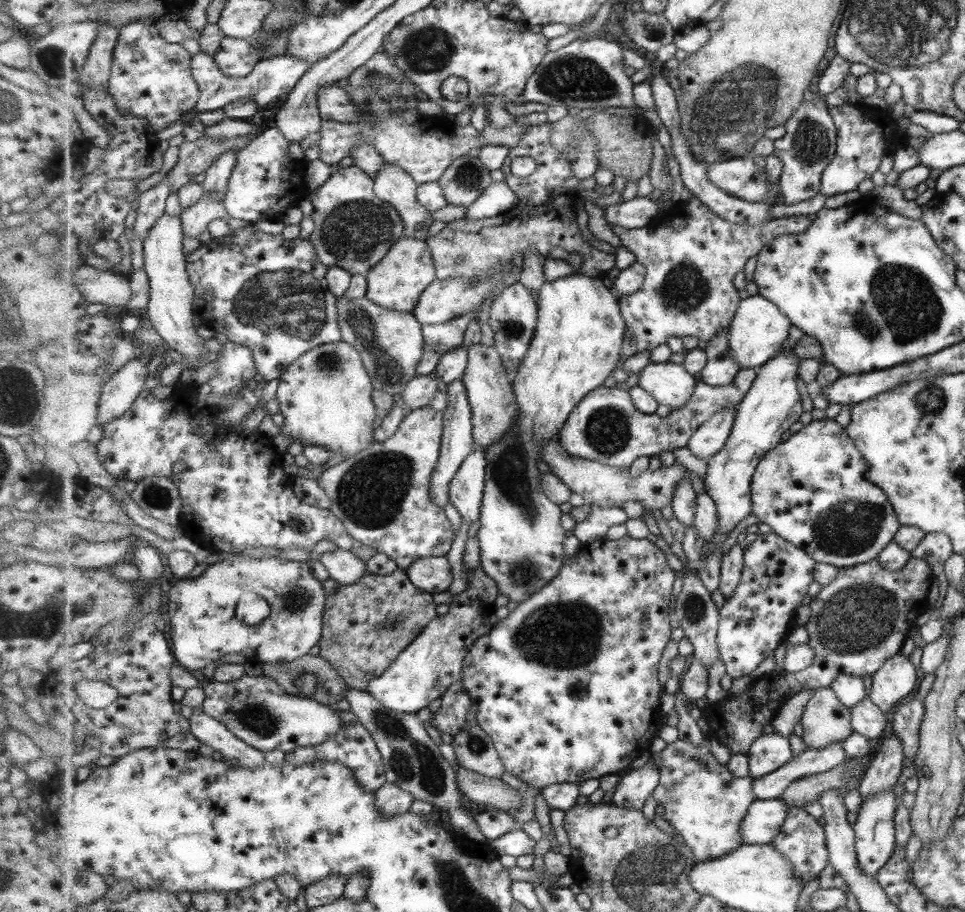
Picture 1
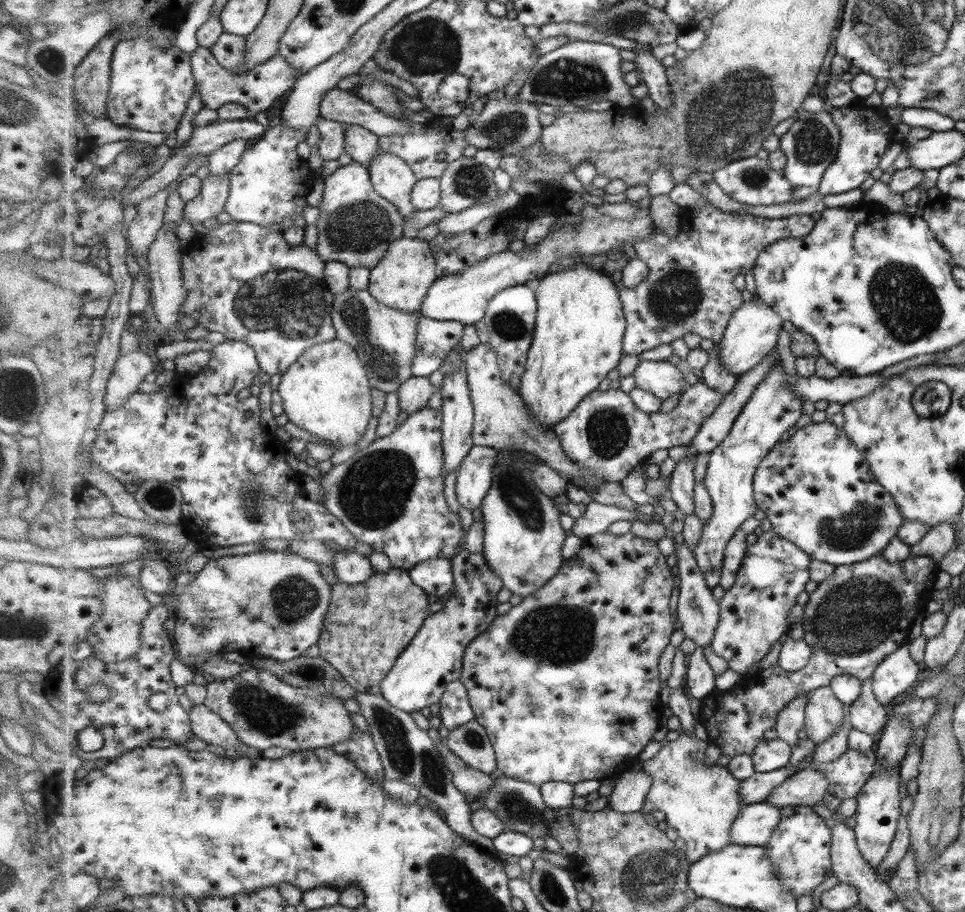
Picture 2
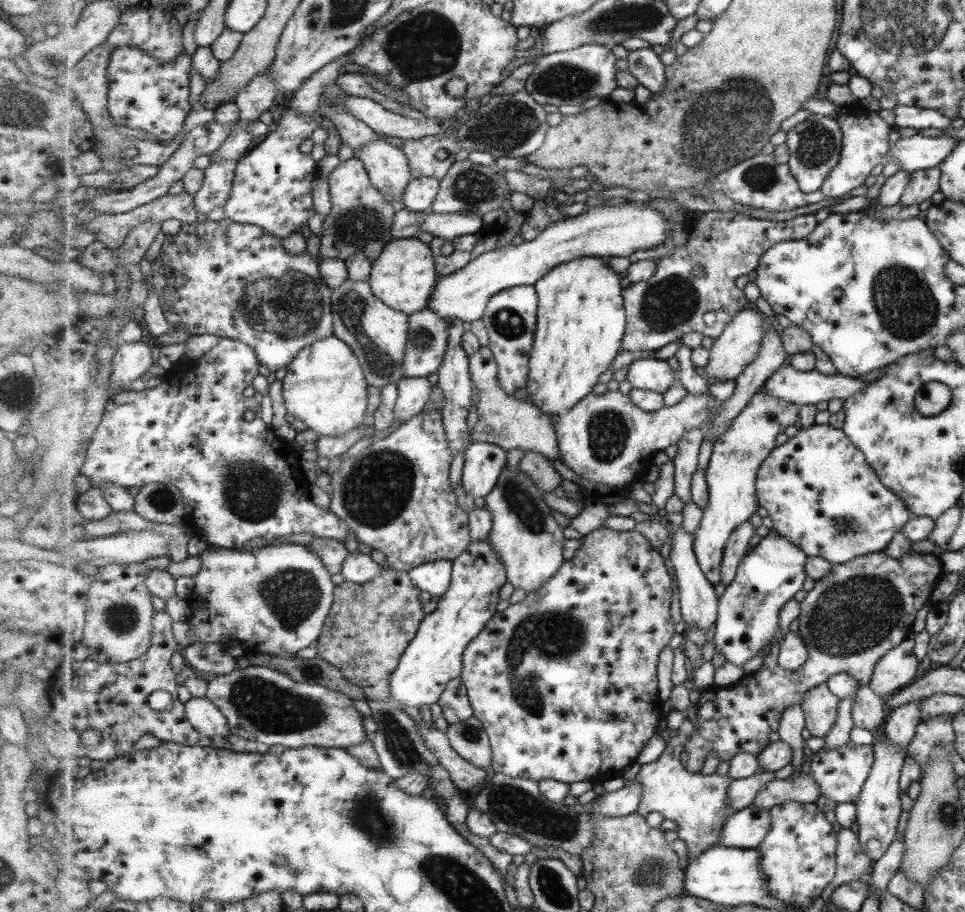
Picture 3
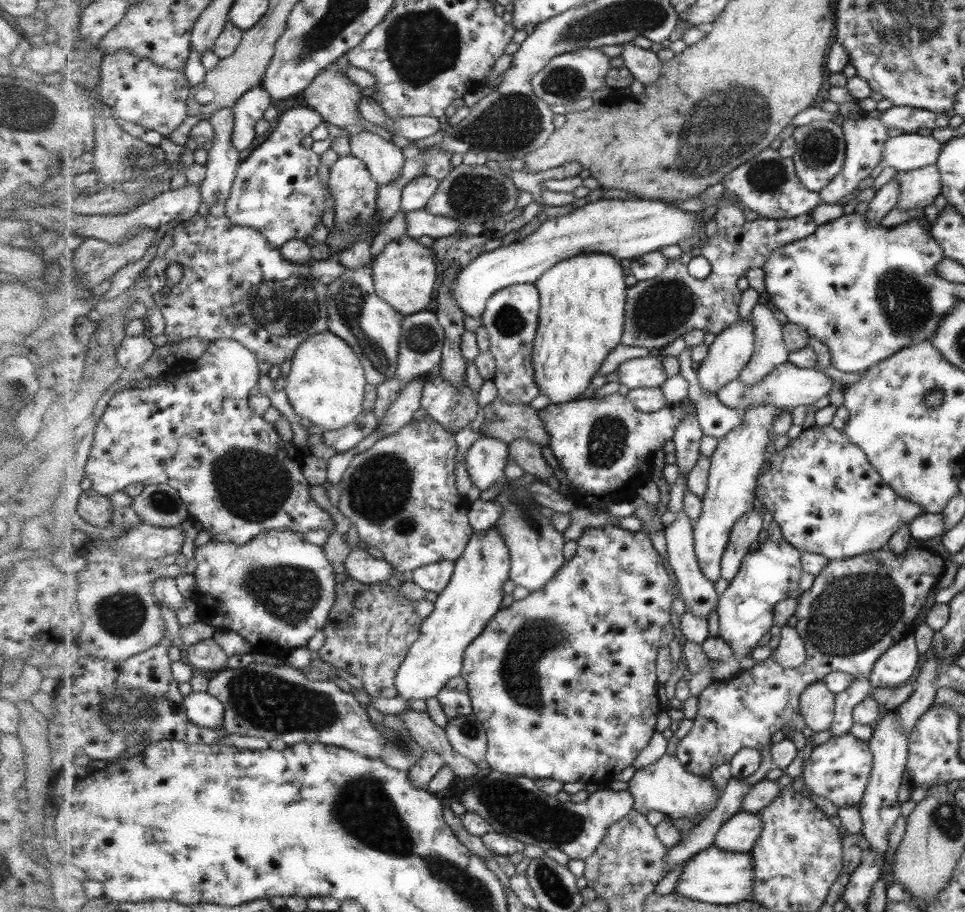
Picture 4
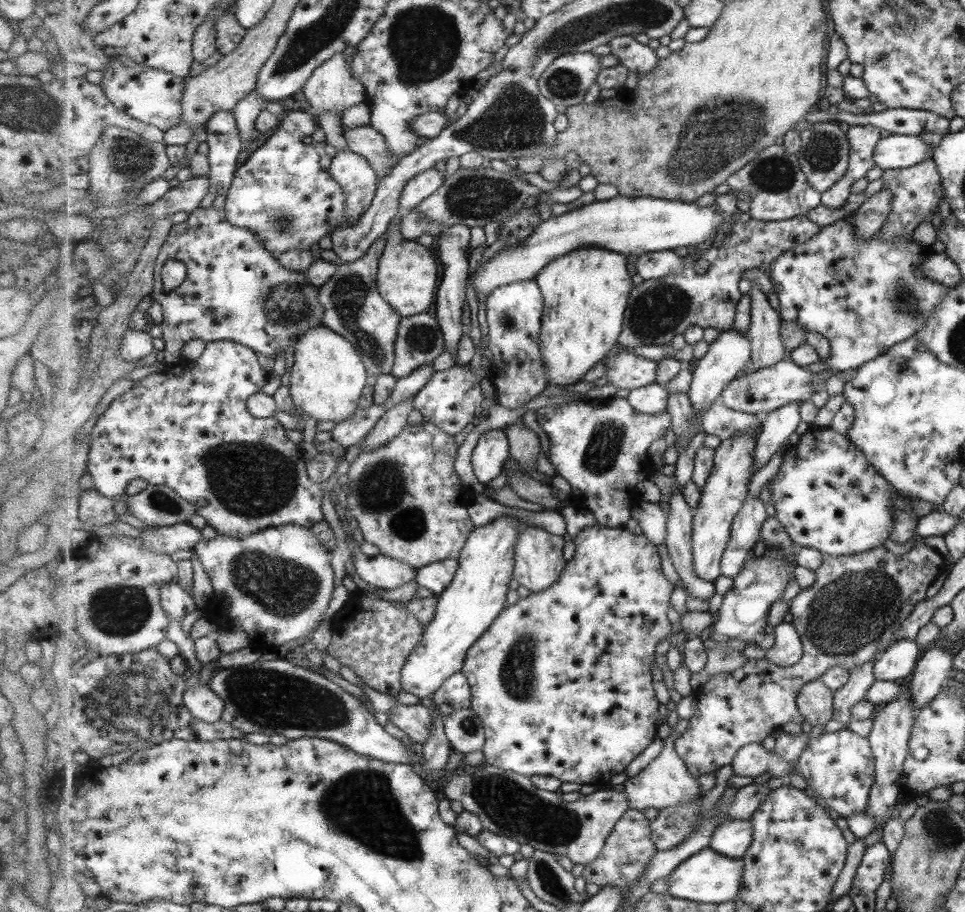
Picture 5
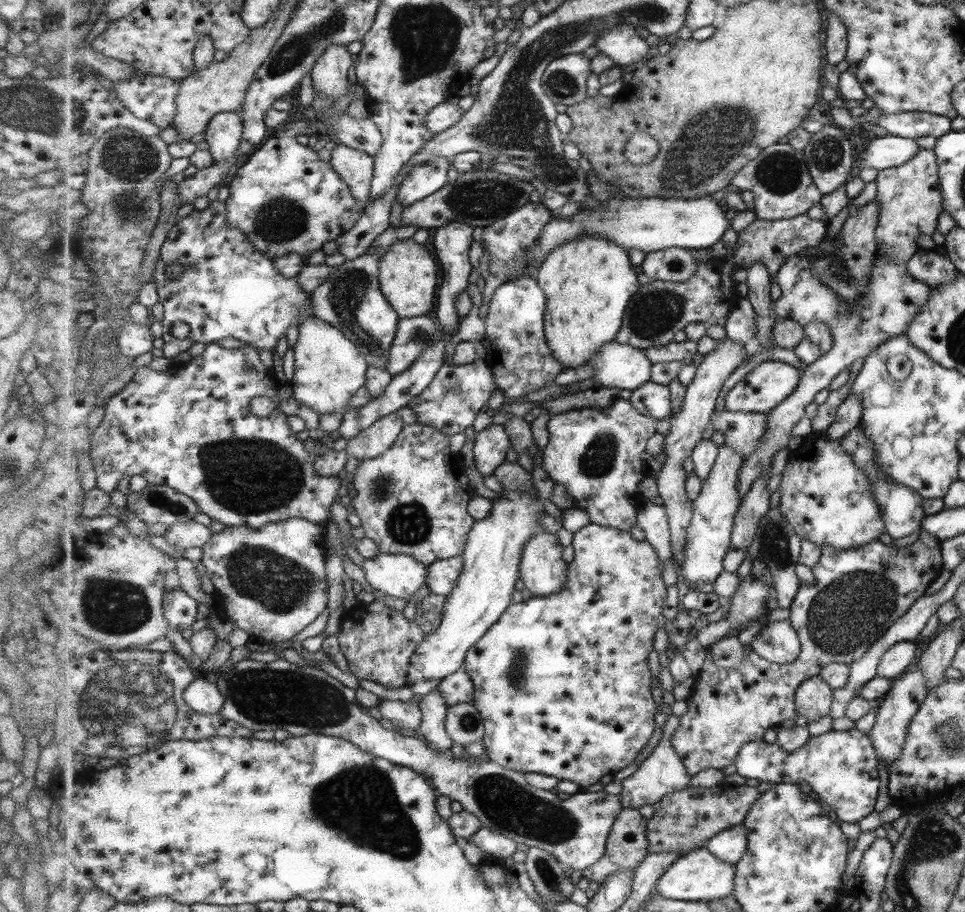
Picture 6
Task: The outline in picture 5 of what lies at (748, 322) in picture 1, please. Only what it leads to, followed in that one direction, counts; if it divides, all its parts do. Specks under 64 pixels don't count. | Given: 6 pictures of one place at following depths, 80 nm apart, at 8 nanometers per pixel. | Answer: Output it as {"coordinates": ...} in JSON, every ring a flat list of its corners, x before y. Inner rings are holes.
{"coordinates":[[733,329,720,333,717,339,710,344,709,352,700,361,694,363,694,373,689,396,696,408,696,425,702,426,702,416,712,402,722,396,723,390,733,380,741,376,740,372,752,361,752,340,747,333]]}

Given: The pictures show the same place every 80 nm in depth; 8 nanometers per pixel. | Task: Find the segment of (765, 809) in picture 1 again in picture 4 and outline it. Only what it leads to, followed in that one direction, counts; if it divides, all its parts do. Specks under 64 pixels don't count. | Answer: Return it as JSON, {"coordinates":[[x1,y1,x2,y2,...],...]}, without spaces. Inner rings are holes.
{"coordinates":[[740,811,723,825,714,845,723,850,751,853,764,828,759,813]]}

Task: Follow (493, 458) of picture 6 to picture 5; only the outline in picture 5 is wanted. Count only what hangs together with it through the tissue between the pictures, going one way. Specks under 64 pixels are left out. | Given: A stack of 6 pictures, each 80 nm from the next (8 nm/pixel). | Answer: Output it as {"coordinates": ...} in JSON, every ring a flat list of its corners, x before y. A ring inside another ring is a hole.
{"coordinates":[[503,428,483,433,473,449,471,463,476,478,484,486,499,478,509,460,510,439]]}

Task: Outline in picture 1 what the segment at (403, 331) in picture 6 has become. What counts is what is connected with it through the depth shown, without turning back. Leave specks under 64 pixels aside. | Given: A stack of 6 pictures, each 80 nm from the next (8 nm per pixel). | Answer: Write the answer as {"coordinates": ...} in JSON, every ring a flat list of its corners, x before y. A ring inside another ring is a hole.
{"coordinates":[[473,314,446,322,423,327,426,353,418,366,419,375,435,373,439,361,449,352,464,347,466,332,471,321,476,320]]}

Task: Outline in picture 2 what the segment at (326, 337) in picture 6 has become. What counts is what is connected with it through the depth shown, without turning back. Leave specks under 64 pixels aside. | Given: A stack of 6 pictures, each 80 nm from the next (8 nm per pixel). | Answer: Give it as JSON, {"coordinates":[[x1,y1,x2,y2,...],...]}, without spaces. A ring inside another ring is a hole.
{"coordinates":[[338,338,312,346,282,374,278,387,284,400,284,409,290,422,306,430,320,441,336,446,357,446,374,416,370,375,350,343]]}

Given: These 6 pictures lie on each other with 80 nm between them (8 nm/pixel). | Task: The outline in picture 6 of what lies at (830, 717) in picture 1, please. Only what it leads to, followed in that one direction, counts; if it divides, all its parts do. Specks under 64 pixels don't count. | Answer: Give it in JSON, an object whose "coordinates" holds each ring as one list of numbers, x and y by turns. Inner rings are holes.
{"coordinates":[[821,675,806,680,801,684,798,693,796,694,798,714,804,716,807,722,815,722,815,720,821,720,821,718,825,718,825,716,829,715,833,701,834,688,831,688,829,683,825,682,825,679]]}

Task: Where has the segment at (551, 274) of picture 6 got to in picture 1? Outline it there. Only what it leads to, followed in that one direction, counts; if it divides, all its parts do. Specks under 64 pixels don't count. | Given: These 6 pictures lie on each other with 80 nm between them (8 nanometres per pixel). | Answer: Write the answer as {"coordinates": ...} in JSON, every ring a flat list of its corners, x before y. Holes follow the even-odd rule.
{"coordinates":[[572,274,565,278,559,278,555,282,545,281,541,286,538,297,539,304,539,322,536,328,535,336,533,337,531,346,519,367,517,374,513,377,514,393,518,398,518,421,514,426,514,429,510,430,502,441,488,446,486,449,486,489,484,490,483,508,480,517,480,529,479,545,481,545,481,564,483,571,495,580,495,583,499,584,499,591,504,594,510,600,522,603,529,600,533,595,538,594,545,586,550,585,552,581,560,574,563,564,565,564,565,540,567,540,567,530,561,526,561,518,563,518,563,512,559,508,559,504,552,502,546,495,546,491,543,490,542,473,539,472,537,464,541,462,543,455,539,452,539,448,542,448,542,444,550,442,550,440,559,439,563,427,567,424,567,419,570,414,577,408,577,405,597,387,603,386,603,382,613,374,616,370,616,366,622,357,622,346,626,344,624,338,627,326,626,319,623,318,622,304,620,303,619,296,613,294,610,288,603,284,602,277,591,278,587,274]]}

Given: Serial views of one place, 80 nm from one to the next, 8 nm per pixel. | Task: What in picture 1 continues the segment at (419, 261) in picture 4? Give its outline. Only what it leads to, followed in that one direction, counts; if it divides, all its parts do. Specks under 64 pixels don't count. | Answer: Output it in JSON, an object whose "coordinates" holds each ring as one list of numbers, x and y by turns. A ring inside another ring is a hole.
{"coordinates":[[405,236,391,248,387,256,379,262,378,265,375,265,374,268,366,274,366,277,368,280,366,296,371,299,371,302,386,307,387,309,398,311,400,314,414,313,423,291,430,284,433,284,433,281,437,278,436,264,432,257,432,250,426,241]]}

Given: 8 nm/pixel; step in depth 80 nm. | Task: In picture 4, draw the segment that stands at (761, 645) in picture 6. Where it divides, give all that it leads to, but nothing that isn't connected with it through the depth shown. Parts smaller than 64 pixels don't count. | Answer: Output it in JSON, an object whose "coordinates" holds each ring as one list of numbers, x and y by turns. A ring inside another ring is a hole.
{"coordinates":[[786,624,781,629,777,630,777,632,781,636,780,644,773,652,771,657,777,664,781,665,785,669,799,668,807,661,808,658,806,645,802,636,800,635,800,632,796,629,796,627,791,627]]}

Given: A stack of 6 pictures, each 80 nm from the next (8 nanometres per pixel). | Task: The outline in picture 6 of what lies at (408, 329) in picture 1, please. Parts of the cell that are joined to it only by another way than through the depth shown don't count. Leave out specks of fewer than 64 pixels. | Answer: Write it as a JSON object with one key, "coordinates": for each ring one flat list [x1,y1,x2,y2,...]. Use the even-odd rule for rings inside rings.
{"coordinates":[[368,251,355,260,345,260,332,270,328,281,314,293,314,312,319,319,342,330,359,347,369,366,388,370,400,316,387,300,380,285,380,258,377,251]]}

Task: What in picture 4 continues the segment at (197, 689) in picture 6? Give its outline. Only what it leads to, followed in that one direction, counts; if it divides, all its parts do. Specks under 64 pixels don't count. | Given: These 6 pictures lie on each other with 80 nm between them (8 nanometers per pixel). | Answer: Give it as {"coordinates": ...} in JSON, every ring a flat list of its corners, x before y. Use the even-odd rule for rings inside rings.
{"coordinates":[[191,691,184,697,184,707,195,724,211,730,224,728,224,704,208,691]]}

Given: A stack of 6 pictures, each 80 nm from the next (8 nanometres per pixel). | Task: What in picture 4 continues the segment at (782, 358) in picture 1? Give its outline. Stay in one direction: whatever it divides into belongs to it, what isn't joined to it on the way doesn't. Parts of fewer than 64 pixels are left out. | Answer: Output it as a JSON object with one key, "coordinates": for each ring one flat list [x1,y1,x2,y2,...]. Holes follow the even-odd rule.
{"coordinates":[[773,405,750,406,744,413,742,423,718,439,711,455,712,465,708,476,709,486,703,499,701,519,694,524,696,554,699,566,706,578,717,582,722,578,722,559,730,545,730,534,735,524,753,511,761,468,769,461,768,450,776,418,784,412,783,407]]}

